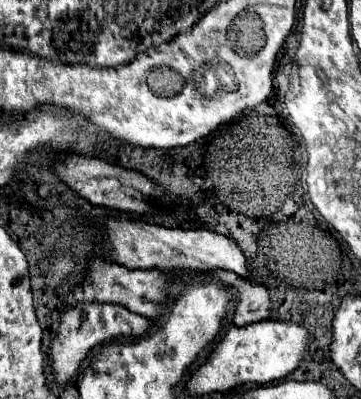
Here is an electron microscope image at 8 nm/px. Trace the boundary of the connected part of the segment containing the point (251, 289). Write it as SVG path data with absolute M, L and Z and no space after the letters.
M213 271L211 275L215 275L221 283L227 283L229 287L237 289L237 307L233 313L233 323L237 327L271 319L269 293L263 285L251 283L249 279L241 279L239 275L227 273L227 271Z

